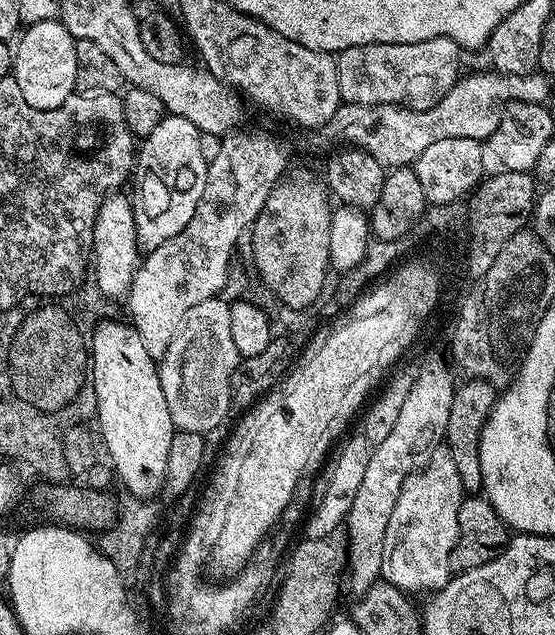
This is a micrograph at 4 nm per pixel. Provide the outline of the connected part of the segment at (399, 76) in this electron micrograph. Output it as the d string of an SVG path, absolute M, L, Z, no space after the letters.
M440 36L410 44L364 44L336 53L339 90L350 104L400 104L427 110L459 79L462 49Z

